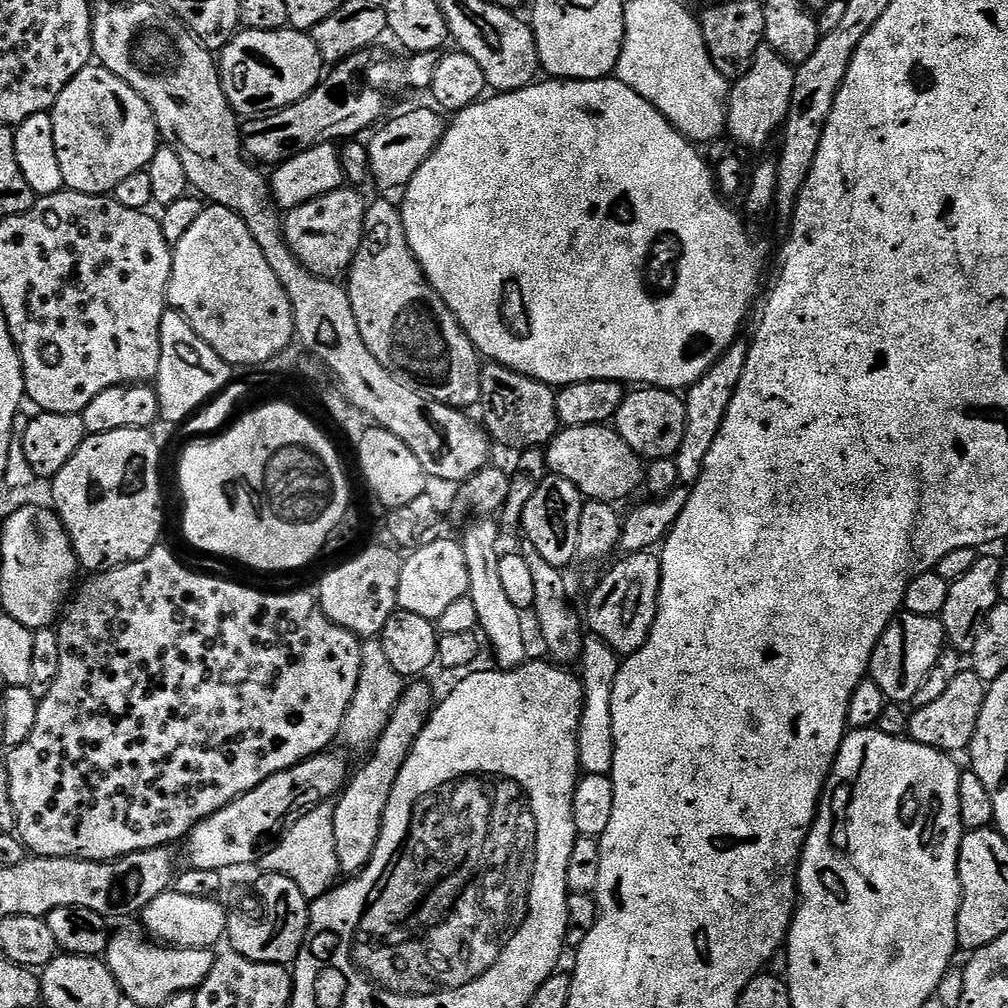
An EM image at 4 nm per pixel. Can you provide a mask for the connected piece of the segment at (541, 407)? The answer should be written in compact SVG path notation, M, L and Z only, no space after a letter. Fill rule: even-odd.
M485 363L480 370L480 402L479 407L484 408L483 427L489 437L497 445L505 444L508 448L523 450L525 448L544 448L556 437L562 425L556 409L556 392L553 385L543 384L541 380L530 378L521 372L510 370L501 364Z

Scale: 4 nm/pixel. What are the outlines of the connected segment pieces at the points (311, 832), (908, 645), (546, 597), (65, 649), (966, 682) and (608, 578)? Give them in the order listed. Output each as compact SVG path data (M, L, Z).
M326 803L309 808L294 823L289 824L283 835L261 855L258 868L261 873L273 872L290 878L309 902L325 896L335 888L341 871L338 866L338 854L334 854L333 805Z
M899 611L886 626L878 646L874 646L872 661L868 667L870 678L878 682L882 694L891 703L907 705L922 690L922 682L934 670L938 658L946 650L944 627L939 616L923 616Z
M527 542L521 543L518 551L522 558L526 558L530 566L531 576L534 581L534 602L532 608L536 612L536 620L540 623L540 636L544 639L544 644L548 647L547 655L553 661L564 666L572 666L580 659L580 651L586 639L585 629L582 627L582 616L572 609L572 604L568 601L568 584L564 581L565 573L559 568L550 566L538 550Z
M157 546L150 555L138 562L110 568L107 572L95 573L85 582L84 589L81 592L79 589L75 593L74 599L71 601L71 604L73 603L72 609L70 609L70 604L59 621L58 650L62 650L62 662L58 665L58 678L54 678L54 686L50 686L50 690L40 700L38 722L34 722L34 730L30 730L30 738L26 738L26 742L22 742L22 746L11 749L6 757L8 773L10 774L10 802L14 802L14 814L16 815L15 835L24 843L24 847L29 853L37 856L78 858L79 860L117 860L126 854L134 854L147 848L163 848L175 845L175 840L183 841L188 833L194 830L194 826L198 826L198 822L210 818L242 794L254 790L254 786L266 782L266 778L270 778L282 770L290 770L290 766L331 749L335 745L332 743L338 740L341 735L346 710L350 710L350 702L354 698L354 690L358 690L358 678L362 674L364 650L361 637L355 636L353 632L342 626L332 624L330 618L326 618L326 614L320 609L317 597L313 593L312 596L308 592L292 592L289 596L275 596L272 592L259 592L256 588L247 588L246 585L235 584L232 580L219 580L216 576L203 576L202 573L191 572L186 565L180 564L179 558L170 549L164 547Z
M962 670L954 682L946 689L946 694L930 706L916 708L908 717L908 736L919 744L931 748L939 748L941 752L957 754L963 750L971 749L972 739L978 726L978 718L982 714L986 681L978 678L978 674L971 670Z
M645 550L633 552L623 557L600 581L588 600L588 616L586 612L586 628L591 635L598 636L608 643L621 657L633 656L646 642L656 617L656 603L660 597L660 558L655 551Z

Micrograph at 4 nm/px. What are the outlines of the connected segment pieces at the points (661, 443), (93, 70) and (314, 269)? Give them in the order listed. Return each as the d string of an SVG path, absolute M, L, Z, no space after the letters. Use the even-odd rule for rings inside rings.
M640 386L629 391L622 406L616 412L616 433L645 461L670 460L682 446L682 434L686 434L686 406L671 388Z
M89 66L82 69L80 73L68 83L66 90L62 90L62 94L58 94L56 105L53 106L50 111L52 113L52 121L54 122L54 150L58 150L58 166L62 166L64 188L70 192L94 194L95 196L115 193L118 182L122 182L129 177L130 174L143 172L147 169L148 164L154 158L157 148L161 147L162 144L160 125L157 124L148 103L146 103L146 101L144 101L128 83L126 83L126 81L122 78L118 78L110 70L106 70L102 66Z
M343 186L332 193L322 194L312 201L298 205L283 217L284 241L290 246L294 255L308 267L312 275L340 278L352 267L352 260L364 237L364 214L366 211L366 200L363 200L356 192L359 191L355 187Z

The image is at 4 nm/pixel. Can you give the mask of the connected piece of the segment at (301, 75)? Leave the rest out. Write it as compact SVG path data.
M291 26L278 30L237 31L219 53L220 81L228 105L240 118L255 118L261 114L285 108L310 94L320 84L326 72L324 60L318 54L311 35L297 32Z

